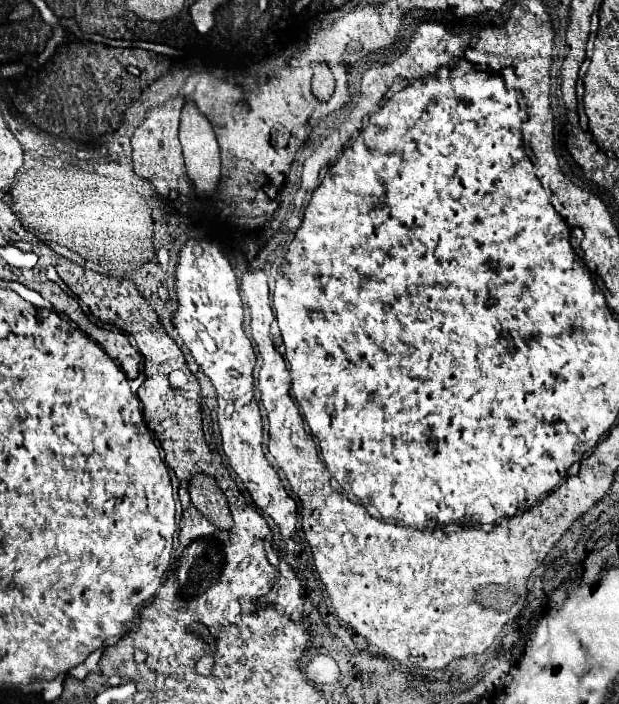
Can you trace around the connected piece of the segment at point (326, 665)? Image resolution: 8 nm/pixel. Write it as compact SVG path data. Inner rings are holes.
M317 655L309 661L307 669L307 679L313 683L333 683L339 679L339 669L337 663L329 655Z

